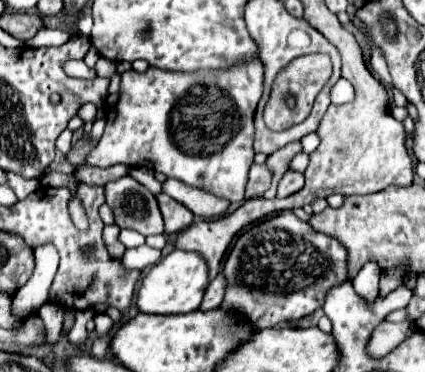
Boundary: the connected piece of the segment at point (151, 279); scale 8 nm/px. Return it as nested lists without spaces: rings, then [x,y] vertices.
[[[173,250],[145,274],[137,296],[137,306],[145,314],[187,314],[201,306],[207,286],[209,266],[205,258],[199,252]]]

